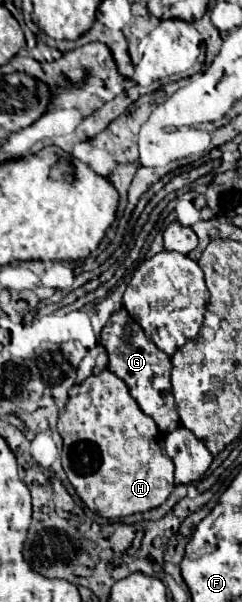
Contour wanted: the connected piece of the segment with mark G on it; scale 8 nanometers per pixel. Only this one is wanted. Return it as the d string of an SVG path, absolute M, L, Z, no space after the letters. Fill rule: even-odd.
M125 307L109 317L107 325L101 331L101 345L109 353L107 367L127 383L129 393L139 403L141 411L155 419L159 431L169 433L169 431L177 429L179 415L175 409L175 401L173 401L173 393L171 393L171 377L169 377L171 357L167 353L161 353L161 349L157 349L157 345L153 345L153 341L149 341L149 337L145 337L145 331L141 329L141 325L137 325L137 321L133 321L133 317L129 317Z

